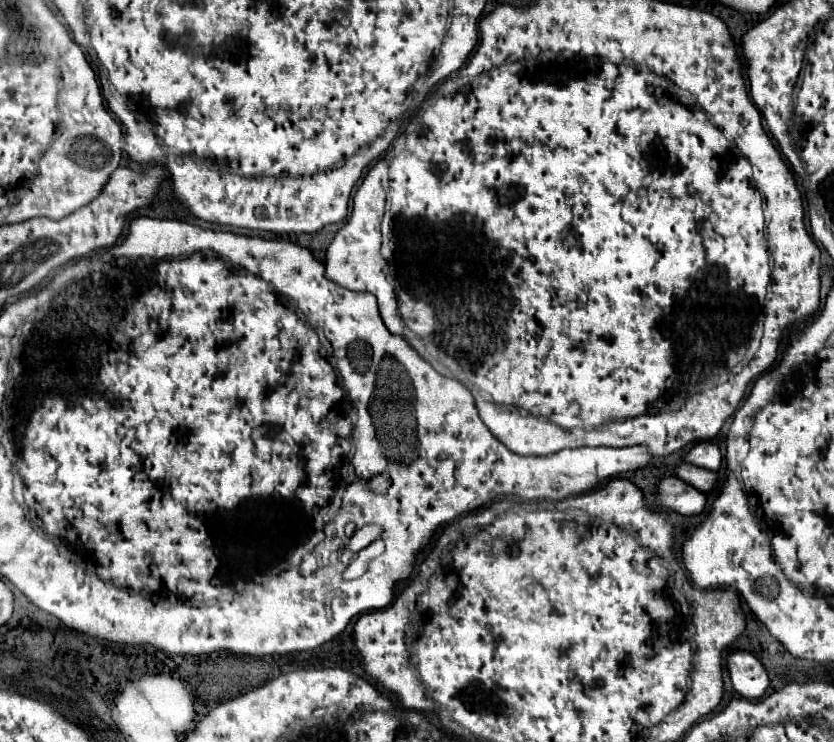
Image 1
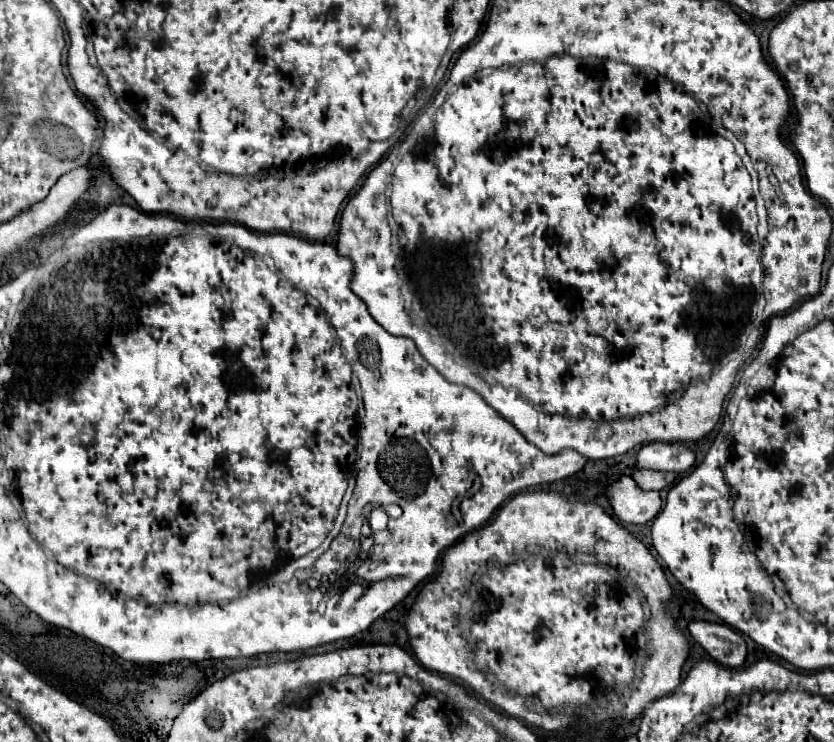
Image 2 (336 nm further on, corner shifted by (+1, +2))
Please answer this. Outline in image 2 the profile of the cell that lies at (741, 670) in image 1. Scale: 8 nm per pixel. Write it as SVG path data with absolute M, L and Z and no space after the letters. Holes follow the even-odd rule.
M692 621L688 625L688 631L720 665L730 669L738 669L744 665L746 641L734 629L708 621Z

